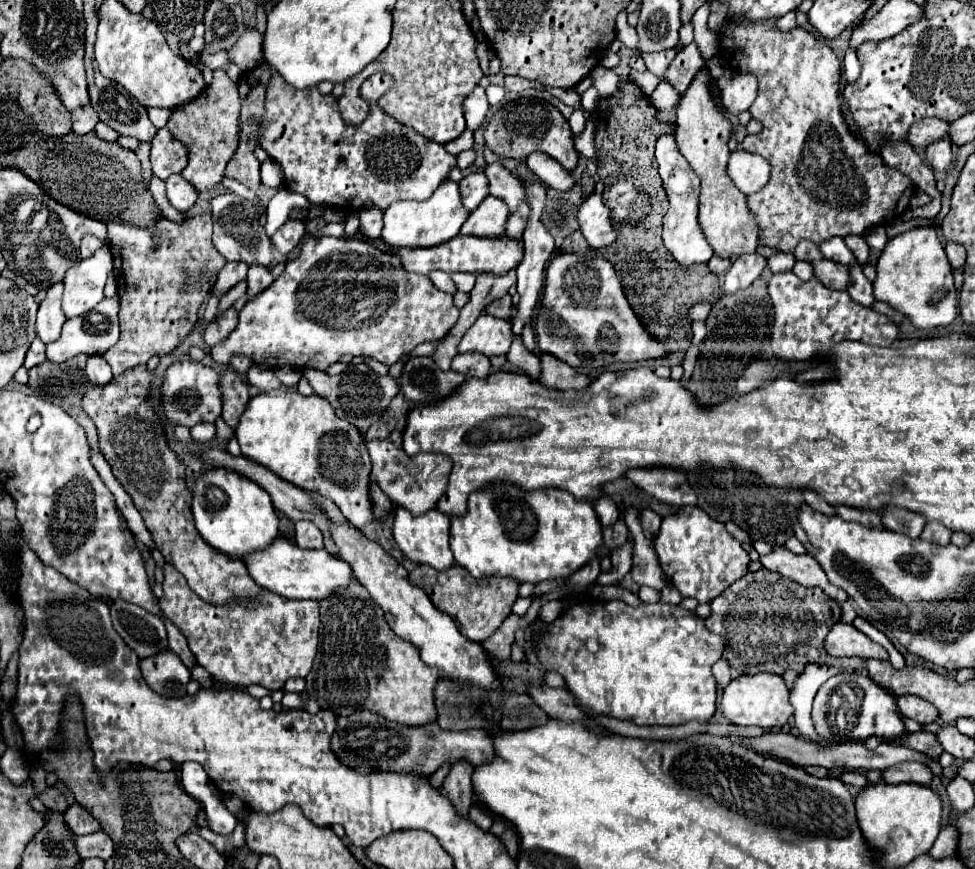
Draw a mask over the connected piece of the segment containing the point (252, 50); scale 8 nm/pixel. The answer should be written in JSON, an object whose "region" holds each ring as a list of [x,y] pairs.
{"region":[[[247,30],[233,44],[233,48],[227,50],[229,62],[237,64],[241,70],[253,70],[257,64],[263,64],[265,62],[261,44],[263,44],[263,36],[257,30]]]}

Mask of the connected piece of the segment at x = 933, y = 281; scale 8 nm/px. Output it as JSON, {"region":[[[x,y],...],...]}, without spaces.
{"region":[[[915,228],[909,232],[903,232],[895,236],[893,240],[887,242],[883,248],[879,260],[877,260],[877,278],[873,282],[873,296],[879,302],[889,304],[897,312],[909,318],[909,322],[915,328],[937,328],[937,326],[947,326],[955,320],[957,316],[957,290],[953,286],[953,270],[947,260],[947,254],[943,250],[943,244],[935,232],[935,228]]]}

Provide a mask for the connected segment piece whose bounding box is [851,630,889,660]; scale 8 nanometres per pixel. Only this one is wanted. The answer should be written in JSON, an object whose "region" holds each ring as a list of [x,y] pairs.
{"region":[[[857,630],[857,654],[851,656],[859,656],[859,658],[877,658],[877,660],[887,660],[887,650],[879,644],[875,644],[873,640],[869,640],[865,634],[859,634]]]}

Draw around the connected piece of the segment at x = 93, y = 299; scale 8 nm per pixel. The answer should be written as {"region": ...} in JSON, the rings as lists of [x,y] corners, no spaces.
{"region":[[[103,246],[67,272],[63,280],[63,312],[67,318],[75,318],[93,310],[105,298],[103,288],[111,272],[111,262],[113,256]]]}

